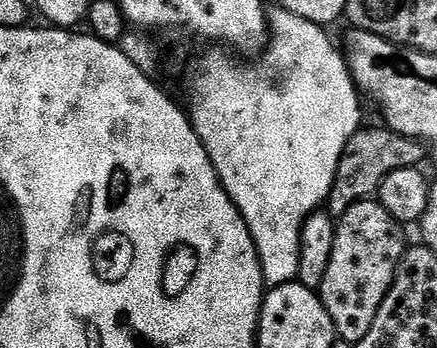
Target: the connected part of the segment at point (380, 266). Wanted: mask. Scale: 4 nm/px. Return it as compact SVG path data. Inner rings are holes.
M377 199L356 202L344 216L337 218L334 231L334 246L328 259L328 271L324 271L324 283L320 296L328 315L335 325L338 321L374 321L380 303L386 298L390 285L394 282L394 273L404 252L399 222L380 204Z

